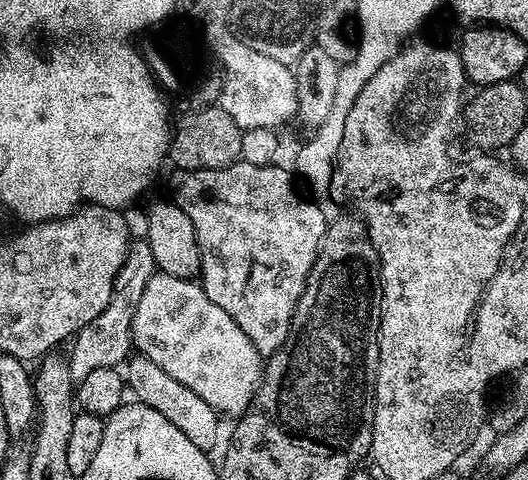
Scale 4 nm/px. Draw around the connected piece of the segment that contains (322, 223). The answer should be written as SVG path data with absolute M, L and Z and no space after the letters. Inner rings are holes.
M239 159L227 168L204 170L178 170L174 176L172 203L192 218L192 226L198 239L200 283L202 289L248 334L252 346L266 358L288 338L290 323L296 306L306 289L308 274L318 257L318 247L328 227L328 219L313 204L294 189L295 177L291 169L278 168L277 163L249 164Z

